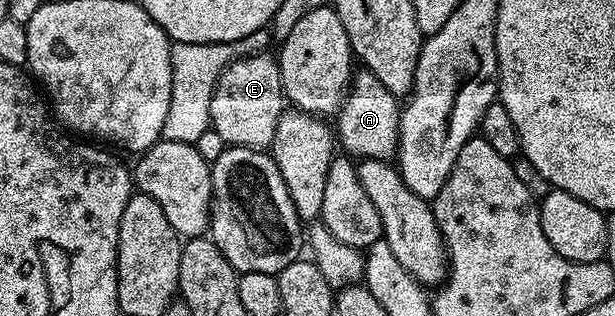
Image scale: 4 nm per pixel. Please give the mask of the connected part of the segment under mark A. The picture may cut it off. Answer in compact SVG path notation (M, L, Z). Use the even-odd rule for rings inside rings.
M366 68L354 71L351 85L343 96L343 105L337 111L339 130L337 126L337 142L343 146L352 159L362 160L376 158L382 162L394 159L399 149L399 111L400 99L373 72Z

